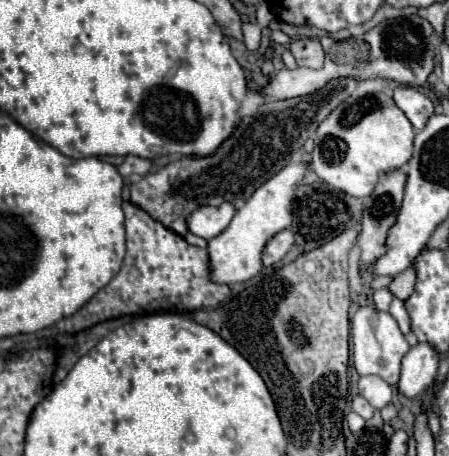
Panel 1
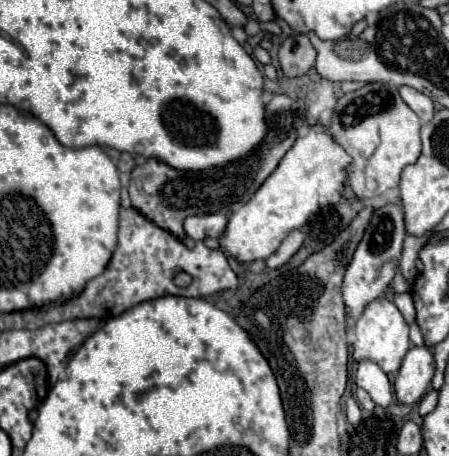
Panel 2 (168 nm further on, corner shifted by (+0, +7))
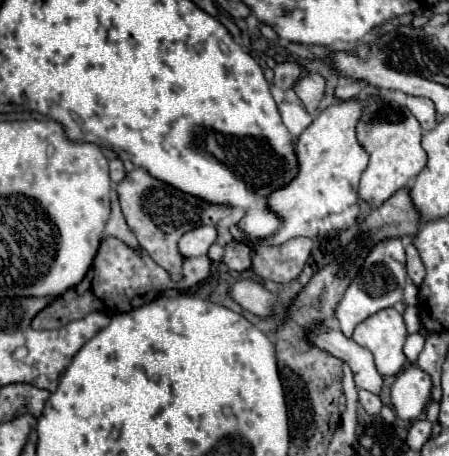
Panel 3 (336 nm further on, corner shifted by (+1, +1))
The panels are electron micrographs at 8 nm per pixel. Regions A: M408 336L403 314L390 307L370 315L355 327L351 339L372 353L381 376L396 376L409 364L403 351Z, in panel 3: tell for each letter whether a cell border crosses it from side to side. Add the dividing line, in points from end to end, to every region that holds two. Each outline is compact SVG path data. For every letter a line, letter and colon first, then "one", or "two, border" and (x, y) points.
A: one

